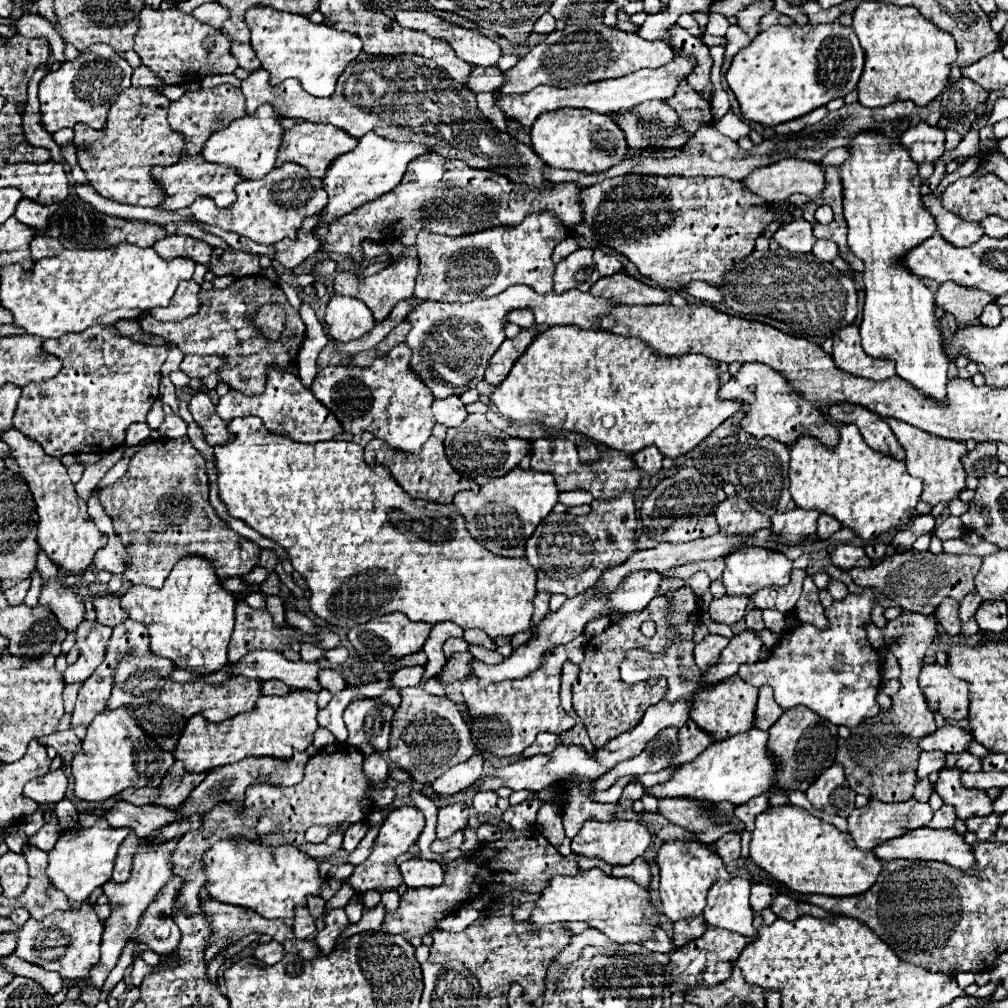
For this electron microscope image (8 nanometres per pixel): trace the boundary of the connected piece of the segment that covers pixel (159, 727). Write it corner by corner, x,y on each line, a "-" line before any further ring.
234,675
220,685
208,685
204,681
190,681
190,683
168,681
164,685
160,697
156,699
156,703
152,703
150,707
136,707
134,713
138,717
138,723
144,727
144,731
148,731
148,735
152,735
160,747
164,747
166,751
174,751
180,731
184,729
186,719
190,719
192,715
202,713
208,721
220,723
238,713
252,711
260,697
262,697
260,681
248,679
244,675

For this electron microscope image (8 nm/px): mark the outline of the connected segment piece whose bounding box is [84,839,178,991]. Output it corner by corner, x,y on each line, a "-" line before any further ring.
176,839
172,843
162,843
160,847
156,849
150,849
150,847
144,847
144,841
140,841
140,851
136,853
136,859
134,859
134,865
132,865
132,873
130,873
130,879
126,883
116,883
116,881
106,881
104,883
104,895
108,897
108,903
110,903
110,917
104,921
104,935
102,935
102,957
100,961
90,969
90,975
88,979
84,979
86,985
90,987
96,987
98,991
102,991
102,985
106,981
106,977
110,975
110,971
116,967
118,959
120,959
120,953
126,945
126,941
130,939
130,935
138,929
140,925
140,917
144,915
144,911
148,909
148,905
154,901
154,897
160,893
160,889
170,881
170,877
174,875
172,873
172,853
174,853
174,847
176,847

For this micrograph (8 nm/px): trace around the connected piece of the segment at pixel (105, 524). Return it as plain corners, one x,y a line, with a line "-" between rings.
98,487
90,493
90,497
88,497
88,501
86,501
86,503
88,503
88,513
90,513
92,521
96,523
96,527
98,527
102,533
114,533
112,521
108,519
108,515
106,515
104,509
102,509
102,505
98,503
98,493
100,493

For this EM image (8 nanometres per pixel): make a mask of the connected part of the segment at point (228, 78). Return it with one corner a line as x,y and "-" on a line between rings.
233,74
208,75
204,79
201,79
199,83
205,88
212,88
220,84
230,84
238,88
241,86
241,81

